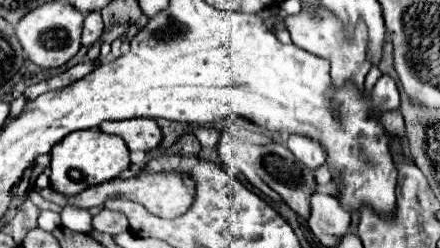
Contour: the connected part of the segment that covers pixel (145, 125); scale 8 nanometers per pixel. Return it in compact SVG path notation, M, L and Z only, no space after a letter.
M133 118L127 122L103 122L103 126L99 126L99 128L107 134L121 136L131 152L137 152L137 150L149 152L149 150L157 148L163 140L161 128L157 126L157 122L151 122L151 118L147 118L147 120Z

